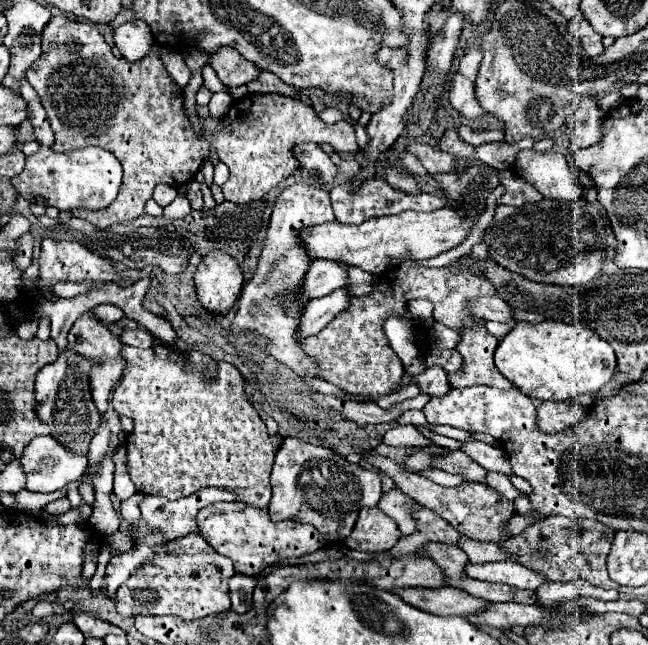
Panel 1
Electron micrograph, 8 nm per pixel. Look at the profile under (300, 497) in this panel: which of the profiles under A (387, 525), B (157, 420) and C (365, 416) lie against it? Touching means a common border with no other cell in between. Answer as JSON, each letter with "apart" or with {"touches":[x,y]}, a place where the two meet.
{"A":{"touches":[356,520]},"B":{"touches":[270,473]},"C":"apart"}

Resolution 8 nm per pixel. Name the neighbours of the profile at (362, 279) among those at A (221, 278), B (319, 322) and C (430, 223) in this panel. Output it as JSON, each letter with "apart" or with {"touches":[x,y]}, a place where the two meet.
{"A":"apart","B":{"touches":[349,291]},"C":{"touches":[363,270]}}

